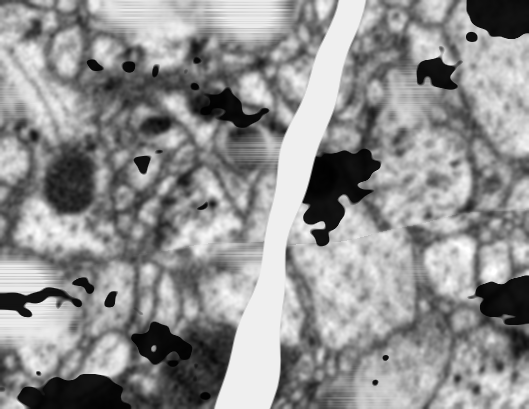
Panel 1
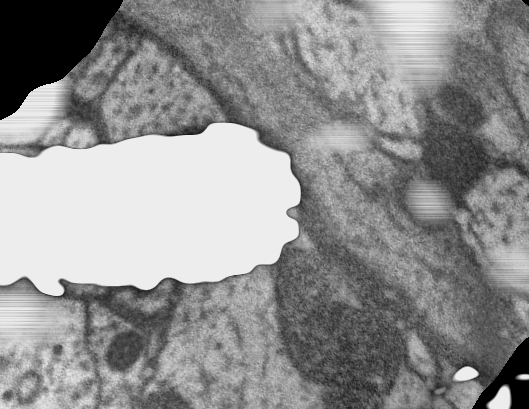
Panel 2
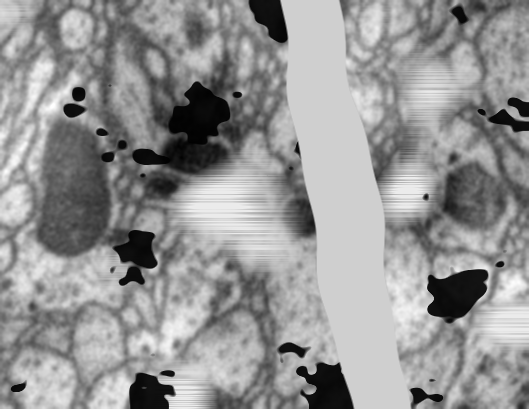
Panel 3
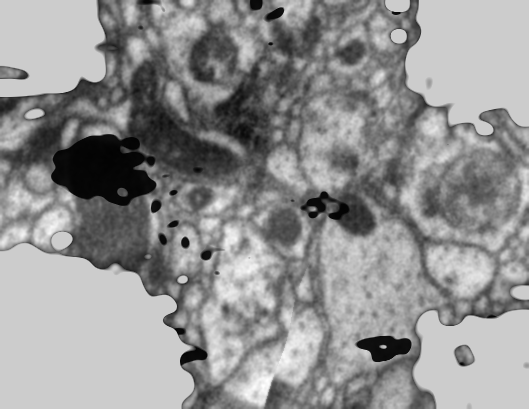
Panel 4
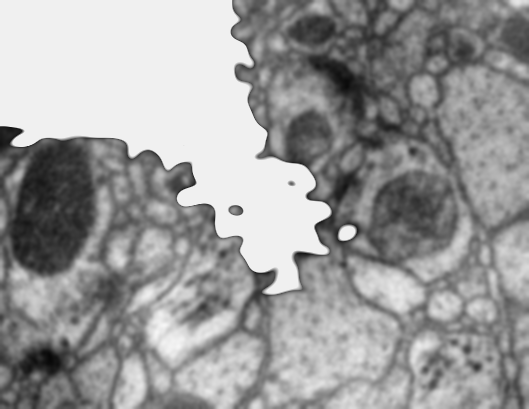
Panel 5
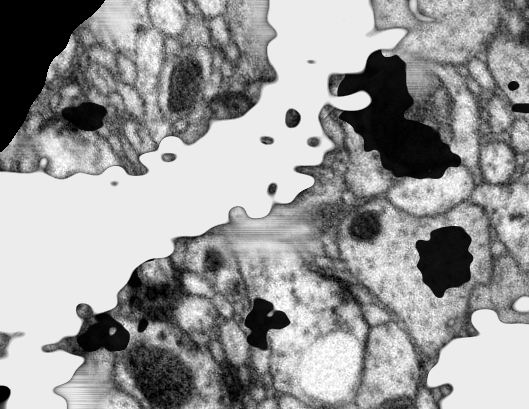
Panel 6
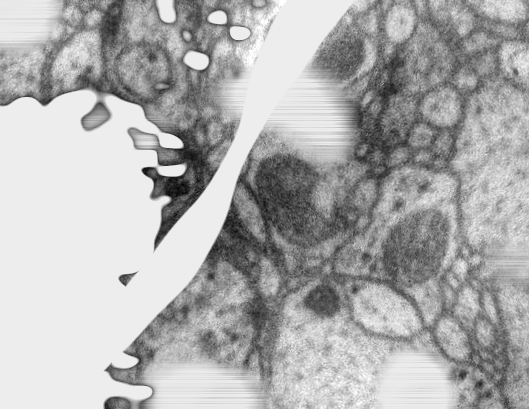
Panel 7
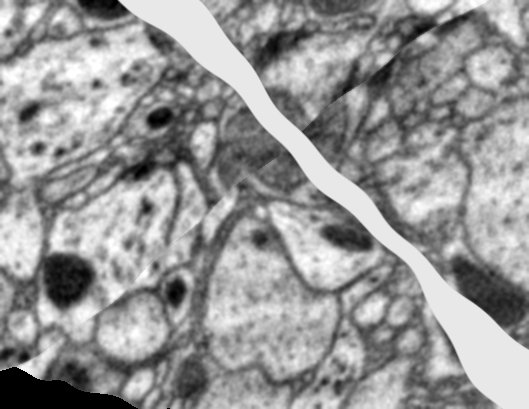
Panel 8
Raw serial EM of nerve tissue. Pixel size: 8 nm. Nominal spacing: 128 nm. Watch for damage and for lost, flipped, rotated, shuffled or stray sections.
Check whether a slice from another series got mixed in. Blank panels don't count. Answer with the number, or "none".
2

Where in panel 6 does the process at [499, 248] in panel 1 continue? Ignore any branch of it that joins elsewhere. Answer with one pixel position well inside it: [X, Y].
[498, 163]

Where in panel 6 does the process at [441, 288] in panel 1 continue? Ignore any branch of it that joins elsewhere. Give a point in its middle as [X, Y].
[439, 190]

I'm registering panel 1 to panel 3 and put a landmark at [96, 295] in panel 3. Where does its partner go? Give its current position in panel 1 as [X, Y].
[92, 253]

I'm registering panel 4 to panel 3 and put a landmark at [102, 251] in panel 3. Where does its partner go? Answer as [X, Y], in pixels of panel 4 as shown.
[149, 280]

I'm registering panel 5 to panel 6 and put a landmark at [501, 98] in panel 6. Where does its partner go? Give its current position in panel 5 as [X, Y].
[482, 278]

